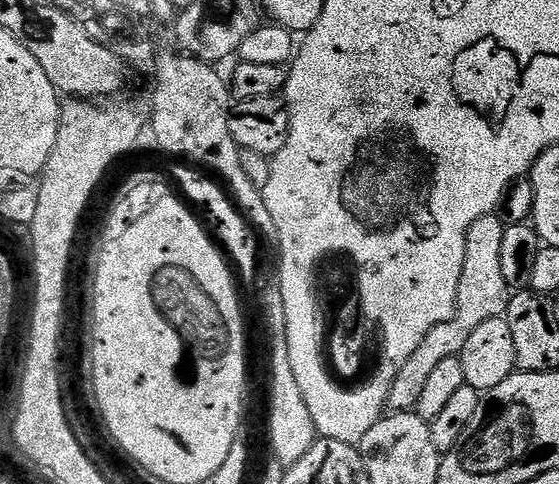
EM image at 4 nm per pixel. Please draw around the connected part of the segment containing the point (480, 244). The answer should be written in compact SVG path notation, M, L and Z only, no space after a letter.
M495 213L477 217L477 221L469 225L469 233L465 237L465 269L461 269L461 285L457 289L453 317L437 325L437 329L432 329L429 337L425 337L425 341L417 345L413 357L409 357L405 365L401 365L389 389L386 405L388 412L414 412L421 401L427 379L439 364L444 363L448 357L459 357L469 342L469 337L478 327L485 325L485 321L506 316L513 291L507 286L505 272L501 270L501 237L504 226L503 220Z

